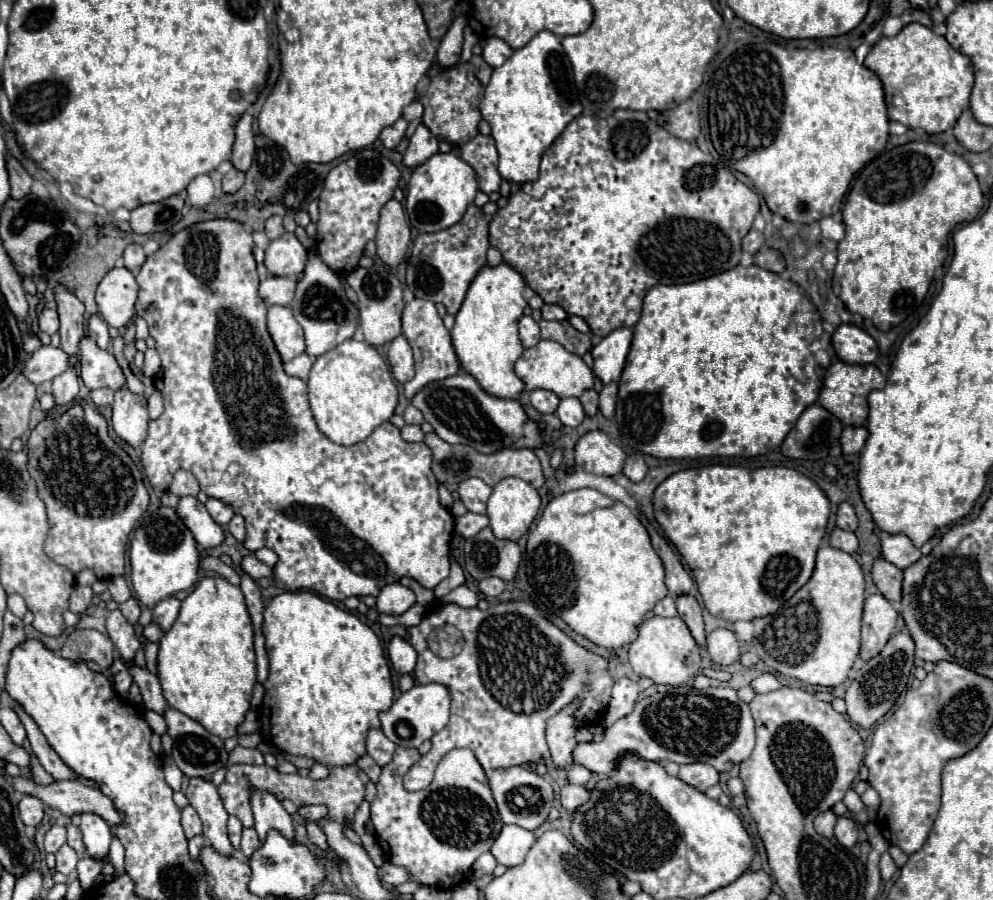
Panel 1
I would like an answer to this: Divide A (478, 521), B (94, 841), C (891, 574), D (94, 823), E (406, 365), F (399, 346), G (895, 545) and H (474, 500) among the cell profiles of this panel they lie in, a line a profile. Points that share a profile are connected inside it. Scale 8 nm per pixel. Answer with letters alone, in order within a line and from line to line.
A
B D
C
E F
G
H

